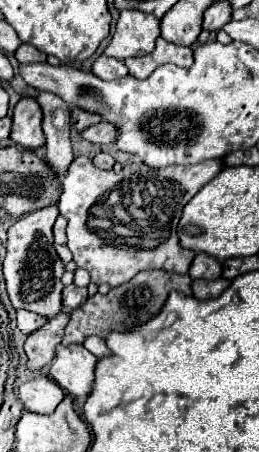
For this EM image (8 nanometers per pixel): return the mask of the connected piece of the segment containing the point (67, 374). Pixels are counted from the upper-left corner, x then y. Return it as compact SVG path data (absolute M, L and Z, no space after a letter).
M83 344L59 346L49 374L71 396L85 398L93 384L95 362L97 356L93 356Z

